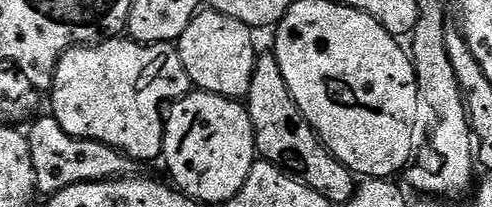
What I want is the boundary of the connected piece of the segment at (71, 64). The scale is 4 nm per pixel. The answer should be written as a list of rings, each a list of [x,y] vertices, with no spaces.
[[[114,37],[96,45],[72,47],[61,58],[51,88],[51,96],[53,95],[51,115],[71,137],[94,139],[103,145],[114,147],[134,161],[160,160],[165,146],[163,108],[182,99],[190,90],[187,69],[183,69],[183,61],[176,46],[168,43],[134,43],[128,37]]]

